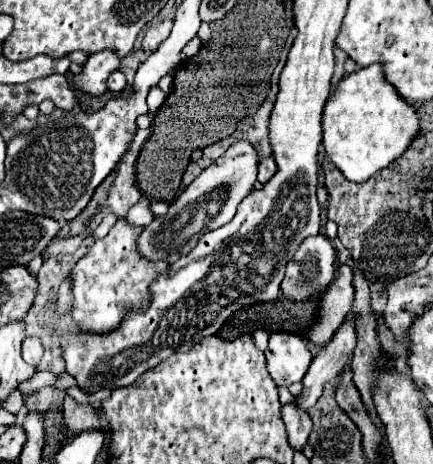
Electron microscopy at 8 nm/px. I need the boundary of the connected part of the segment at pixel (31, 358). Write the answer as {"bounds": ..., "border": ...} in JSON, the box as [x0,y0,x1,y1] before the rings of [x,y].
{"bounds":[22,337,42,367],"border":[[[30,337],[30,339],[24,339],[24,343],[22,343],[22,357],[24,357],[24,361],[28,363],[28,365],[32,365],[32,367],[38,367],[38,363],[40,363],[40,359],[42,359],[42,343],[40,343],[40,339],[36,339],[36,337]]]}

